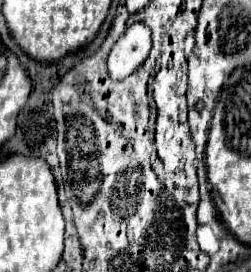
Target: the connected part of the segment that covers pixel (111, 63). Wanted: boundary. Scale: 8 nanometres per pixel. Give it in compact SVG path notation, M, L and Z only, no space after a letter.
M133 23L109 53L107 67L111 79L129 77L145 63L149 51L151 51L151 29L143 23Z

